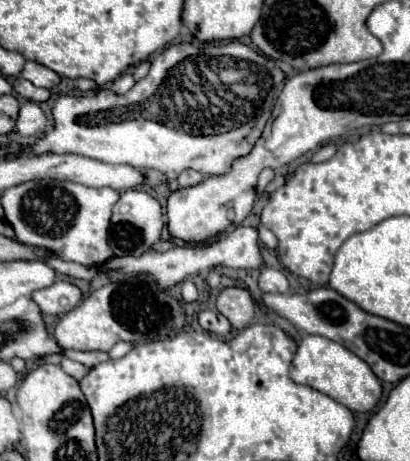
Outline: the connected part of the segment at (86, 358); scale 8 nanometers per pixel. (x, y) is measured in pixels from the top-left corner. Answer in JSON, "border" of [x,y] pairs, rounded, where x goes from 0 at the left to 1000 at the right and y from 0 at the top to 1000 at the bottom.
{"border":[[[161,759],[156,772],[166,772],[171,781],[195,785],[195,790],[205,790],[215,798],[224,798],[224,794],[263,781],[263,768],[259,764],[185,764],[185,759]]]}

